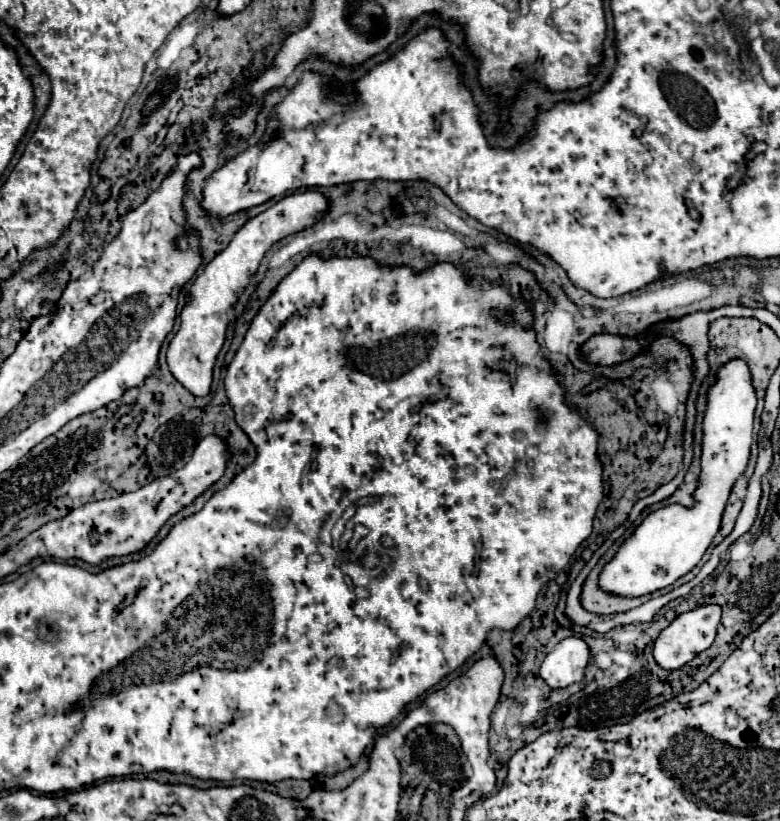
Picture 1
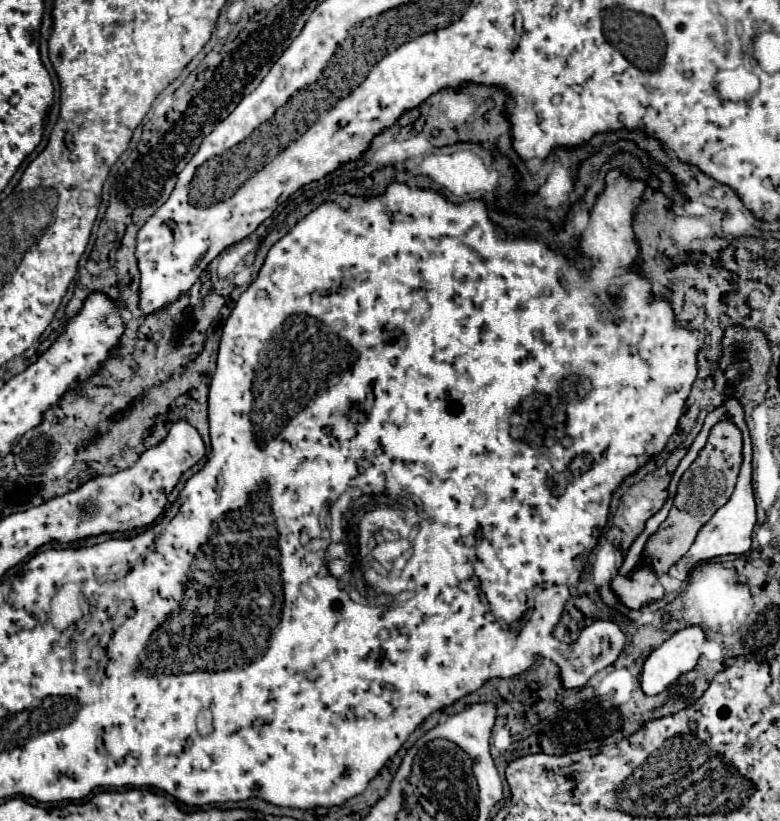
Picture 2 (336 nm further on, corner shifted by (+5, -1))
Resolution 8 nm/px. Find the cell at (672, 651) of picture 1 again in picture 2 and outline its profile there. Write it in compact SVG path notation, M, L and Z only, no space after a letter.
M692 625L676 631L658 649L654 649L642 669L642 689L646 695L656 695L674 683L682 673L692 671L700 657L700 647L706 635Z

